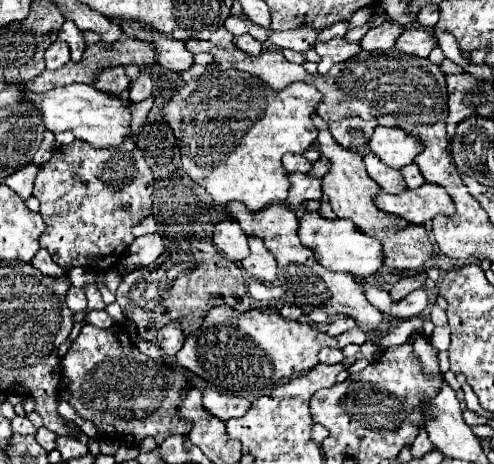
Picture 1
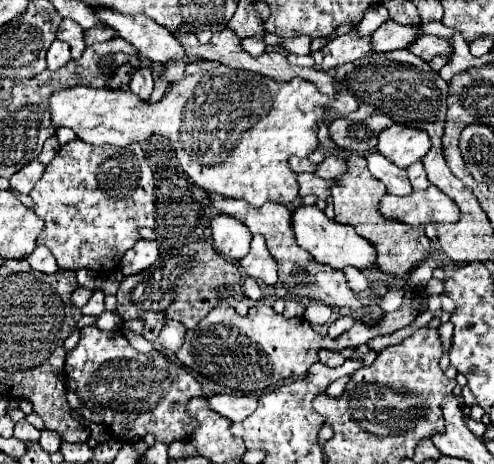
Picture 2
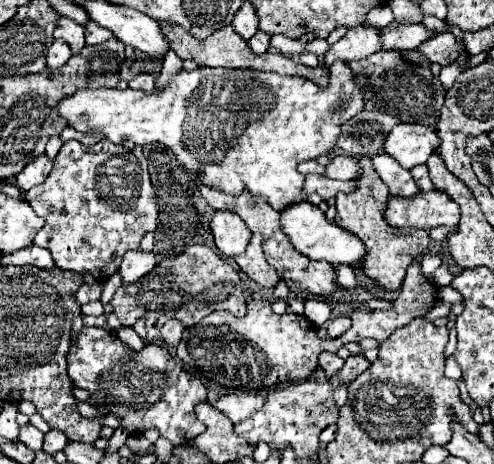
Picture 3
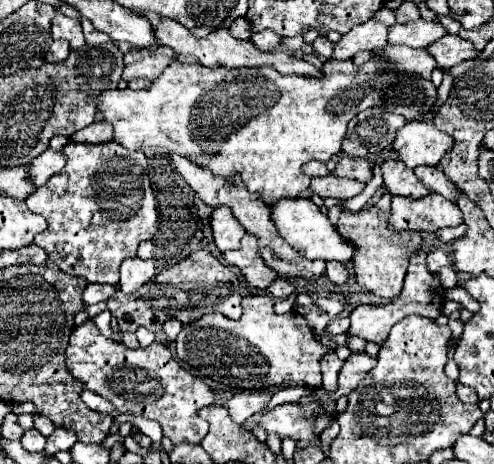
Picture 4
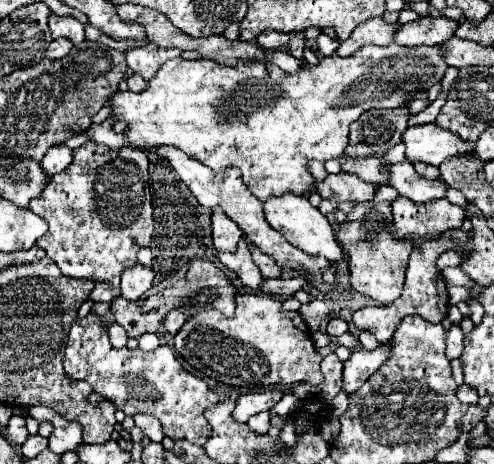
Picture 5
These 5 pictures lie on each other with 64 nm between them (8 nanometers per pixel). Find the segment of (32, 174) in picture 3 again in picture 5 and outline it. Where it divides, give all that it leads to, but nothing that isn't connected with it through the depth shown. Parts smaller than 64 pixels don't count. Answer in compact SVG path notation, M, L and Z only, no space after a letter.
M52 146L52 148L46 152L46 156L42 158L40 166L42 166L44 174L46 174L48 178L52 178L54 174L62 172L70 162L72 162L72 150L70 150L70 148L66 148L66 146Z

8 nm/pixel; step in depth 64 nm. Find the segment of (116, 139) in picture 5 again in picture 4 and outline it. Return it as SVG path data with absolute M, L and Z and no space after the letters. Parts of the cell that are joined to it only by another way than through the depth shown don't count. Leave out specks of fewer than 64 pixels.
M94 122L94 124L86 126L84 130L78 130L76 134L72 134L70 140L74 140L74 142L88 142L88 144L108 142L108 140L112 140L112 126L104 124L104 122Z

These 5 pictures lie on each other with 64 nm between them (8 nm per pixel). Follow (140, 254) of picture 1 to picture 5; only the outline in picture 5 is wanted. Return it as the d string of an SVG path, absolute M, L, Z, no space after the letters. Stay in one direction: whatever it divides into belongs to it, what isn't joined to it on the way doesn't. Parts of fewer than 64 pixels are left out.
M138 262L134 266L128 266L122 272L122 282L120 282L122 296L128 300L140 298L152 286L152 280L154 280L154 270L150 266L142 266Z

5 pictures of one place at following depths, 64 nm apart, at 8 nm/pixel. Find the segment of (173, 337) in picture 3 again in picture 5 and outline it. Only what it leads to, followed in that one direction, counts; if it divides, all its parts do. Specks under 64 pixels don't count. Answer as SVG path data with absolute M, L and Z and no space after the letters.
M174 310L174 312L170 312L170 314L166 316L166 320L164 320L164 328L166 328L170 334L176 334L176 332L182 328L184 322L186 322L186 316Z

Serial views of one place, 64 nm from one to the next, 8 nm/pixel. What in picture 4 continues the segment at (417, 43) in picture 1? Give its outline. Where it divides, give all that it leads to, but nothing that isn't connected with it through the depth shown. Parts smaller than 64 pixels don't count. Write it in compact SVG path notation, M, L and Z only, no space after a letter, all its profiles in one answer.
M448 34L448 36L432 42L426 50L434 56L434 60L444 70L460 64L462 60L478 56L478 52L472 48L472 44L468 40L462 40L460 36L454 36L454 34Z

